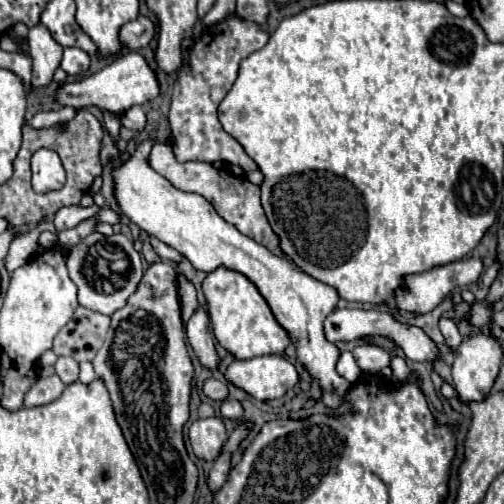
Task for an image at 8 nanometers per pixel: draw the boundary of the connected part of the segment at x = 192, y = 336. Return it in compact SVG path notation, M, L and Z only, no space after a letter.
M199 308L193 314L193 318L185 326L185 332L187 332L187 340L189 340L195 356L199 358L199 362L207 370L217 370L219 368L219 354L215 350L215 340L209 330L209 318L203 308Z

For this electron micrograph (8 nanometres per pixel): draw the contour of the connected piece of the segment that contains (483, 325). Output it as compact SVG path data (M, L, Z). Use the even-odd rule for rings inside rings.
M473 304L471 312L469 312L469 322L471 322L471 326L479 326L481 330L487 330L489 324L491 324L491 310L489 310L489 306Z

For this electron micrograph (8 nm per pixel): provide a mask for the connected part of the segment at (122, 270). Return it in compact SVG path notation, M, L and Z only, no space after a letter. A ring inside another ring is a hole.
M93 232L71 248L67 254L67 270L69 278L79 288L79 304L107 316L125 306L127 298L137 290L143 276L141 256L133 248L133 242L123 234L105 236L99 232Z

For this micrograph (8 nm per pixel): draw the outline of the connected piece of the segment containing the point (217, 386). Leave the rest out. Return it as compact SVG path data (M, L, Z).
M209 378L209 380L205 382L205 386L203 386L203 392L205 392L205 394L211 398L211 400L219 400L219 402L227 400L227 396L229 396L227 384L223 384L223 382L215 380L215 378Z

